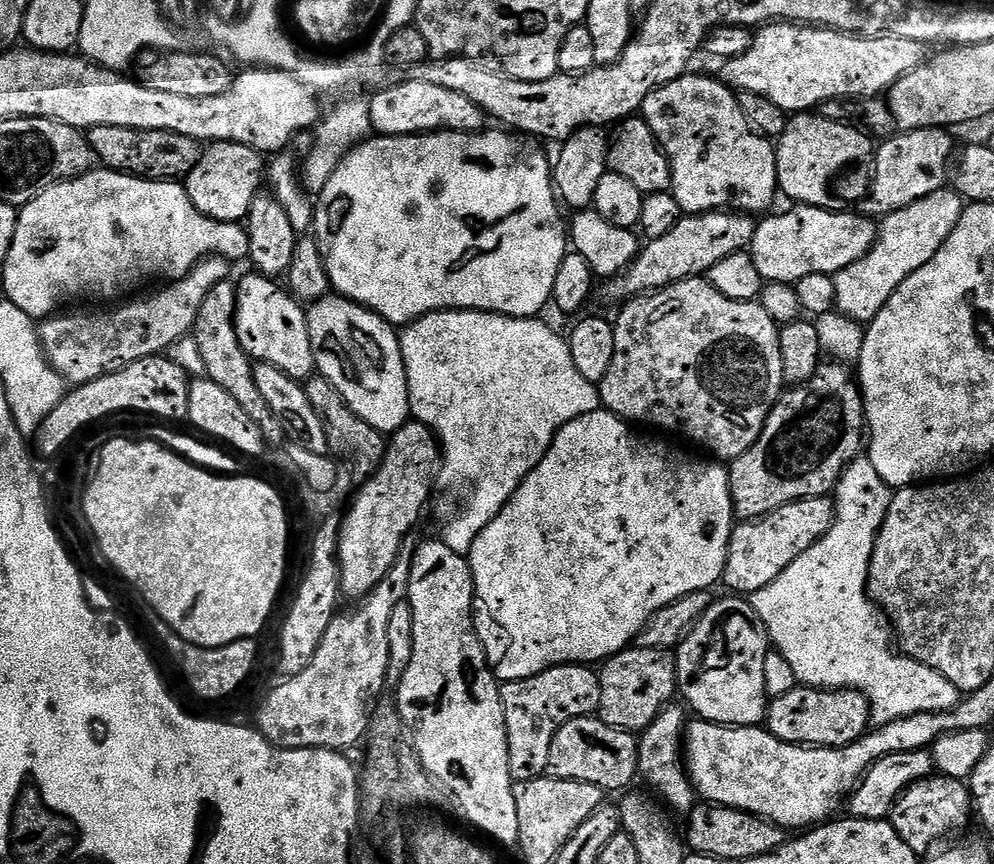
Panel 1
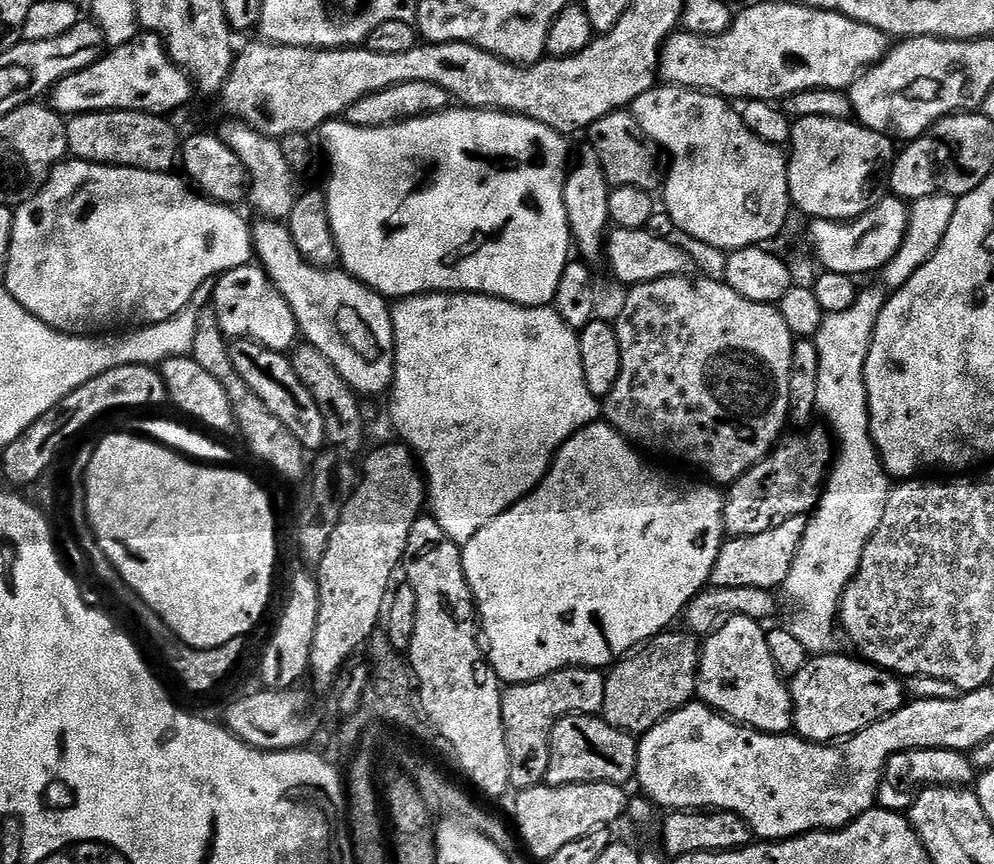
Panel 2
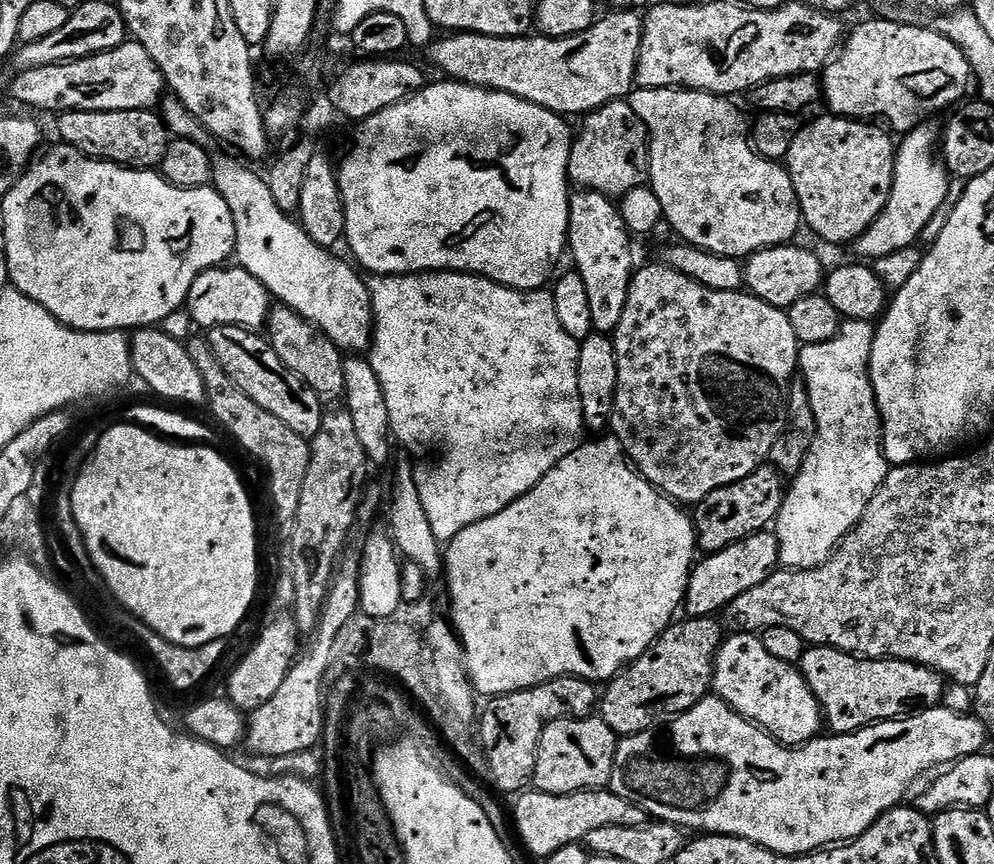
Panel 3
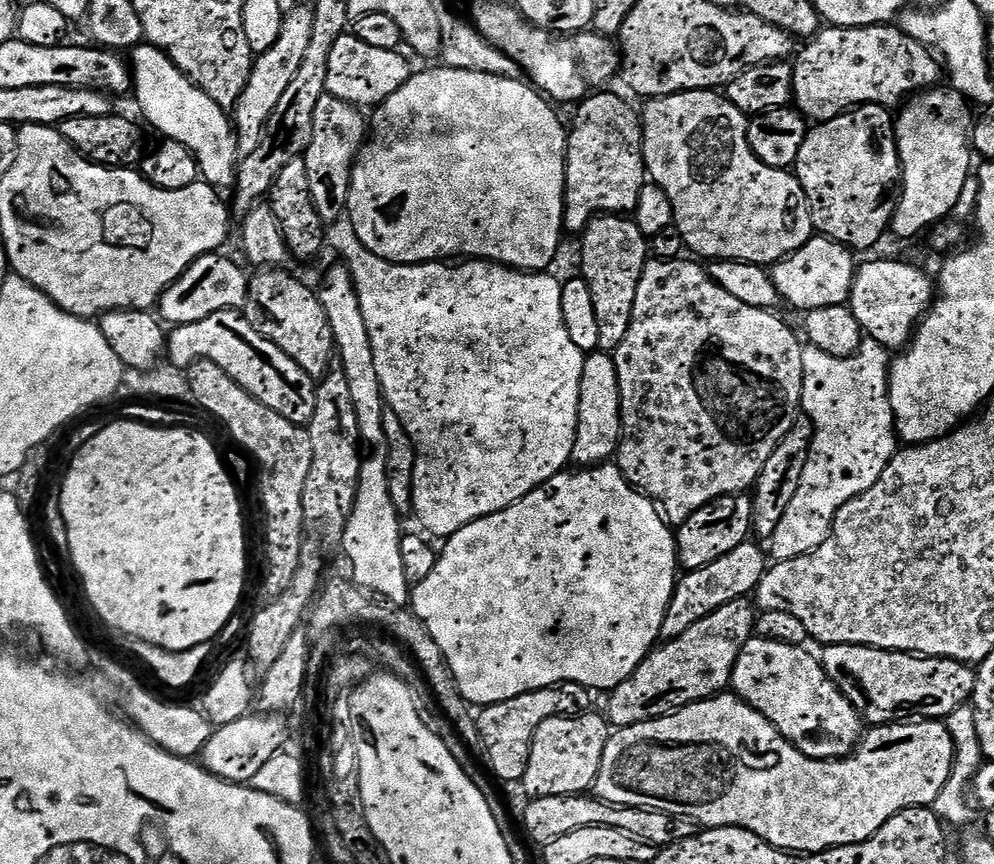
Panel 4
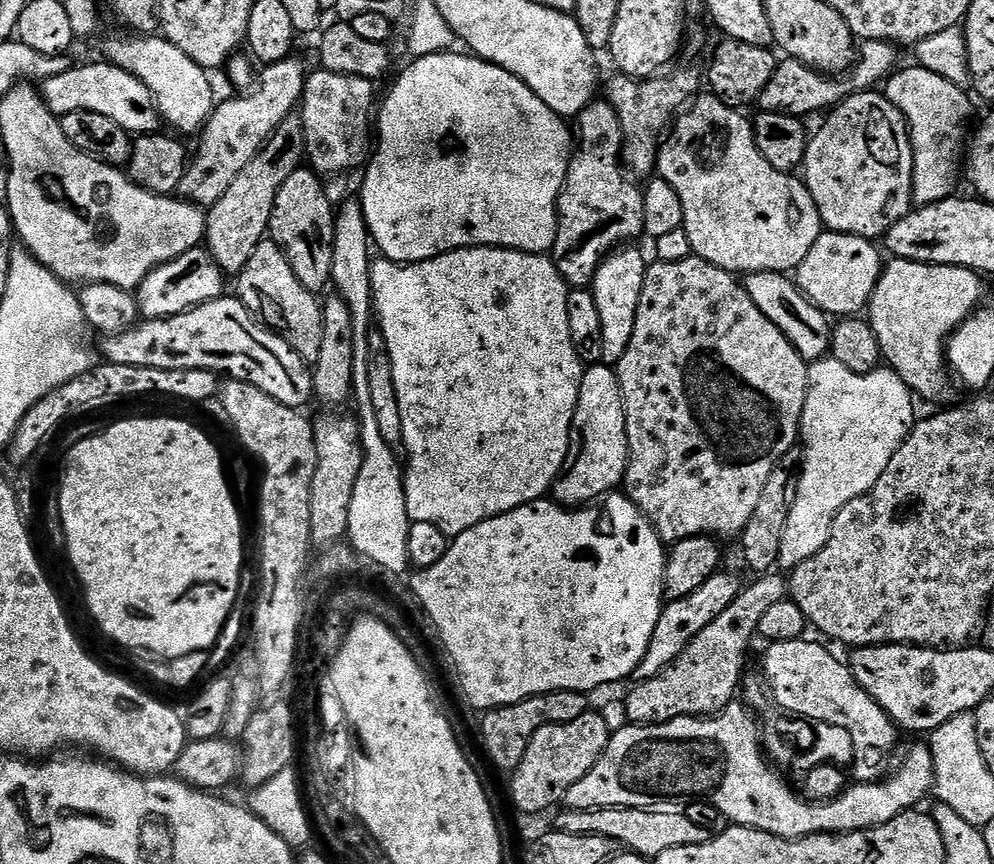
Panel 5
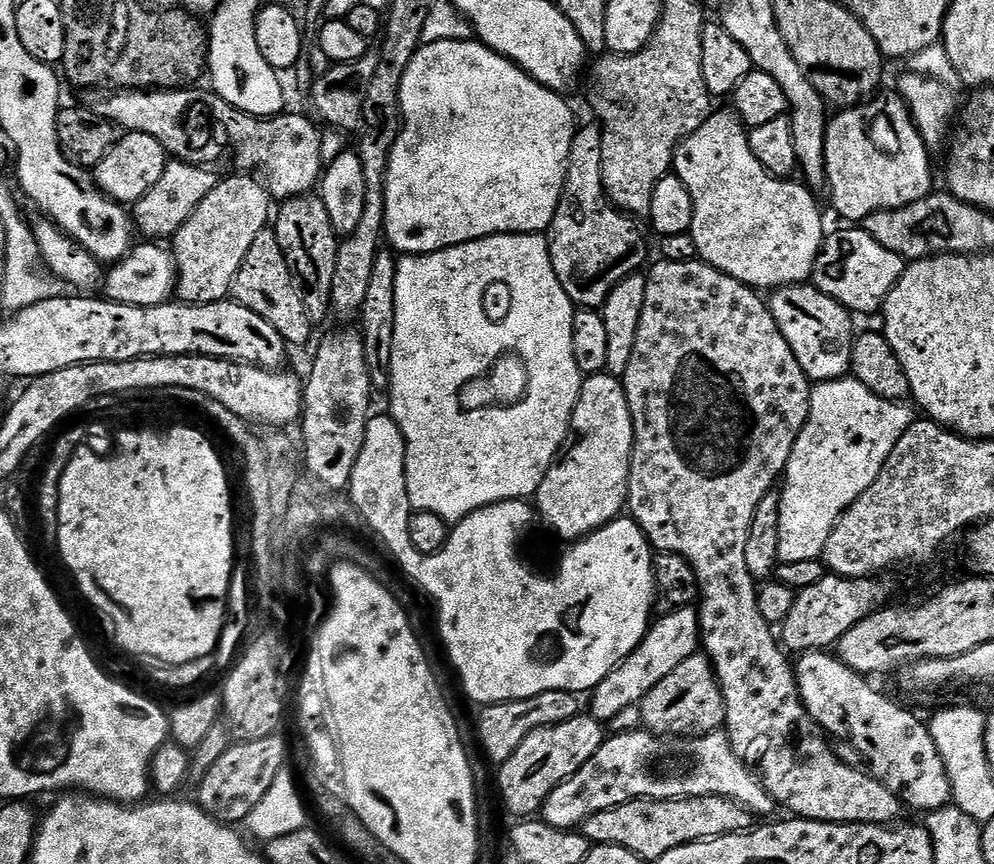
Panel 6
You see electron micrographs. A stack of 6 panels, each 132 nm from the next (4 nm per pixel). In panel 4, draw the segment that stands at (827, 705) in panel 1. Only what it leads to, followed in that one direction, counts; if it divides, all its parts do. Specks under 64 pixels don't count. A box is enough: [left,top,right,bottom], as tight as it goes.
[819,644,977,725]

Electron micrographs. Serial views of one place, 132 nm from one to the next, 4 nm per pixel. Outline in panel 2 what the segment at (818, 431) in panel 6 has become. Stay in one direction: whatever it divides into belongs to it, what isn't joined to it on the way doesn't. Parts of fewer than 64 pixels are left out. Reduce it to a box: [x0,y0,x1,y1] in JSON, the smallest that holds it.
[782,286,890,654]

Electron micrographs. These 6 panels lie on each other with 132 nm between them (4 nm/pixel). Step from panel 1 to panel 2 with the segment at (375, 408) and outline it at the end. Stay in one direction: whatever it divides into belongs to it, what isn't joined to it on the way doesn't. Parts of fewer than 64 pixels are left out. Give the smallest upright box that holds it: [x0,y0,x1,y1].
[252,219,394,397]

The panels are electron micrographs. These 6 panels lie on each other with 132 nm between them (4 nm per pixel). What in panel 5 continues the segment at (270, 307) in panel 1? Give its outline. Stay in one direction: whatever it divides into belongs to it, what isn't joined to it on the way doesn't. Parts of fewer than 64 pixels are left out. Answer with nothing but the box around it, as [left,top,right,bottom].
[134,247,226,320]

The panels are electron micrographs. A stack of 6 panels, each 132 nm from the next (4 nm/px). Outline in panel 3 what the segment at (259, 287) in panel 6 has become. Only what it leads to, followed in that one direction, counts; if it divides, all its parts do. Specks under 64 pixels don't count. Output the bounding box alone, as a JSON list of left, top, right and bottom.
[266,306,346,401]

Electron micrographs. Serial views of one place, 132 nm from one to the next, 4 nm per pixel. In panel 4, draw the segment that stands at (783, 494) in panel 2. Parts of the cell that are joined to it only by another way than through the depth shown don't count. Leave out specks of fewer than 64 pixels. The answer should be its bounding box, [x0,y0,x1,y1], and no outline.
[675,494,753,572]

